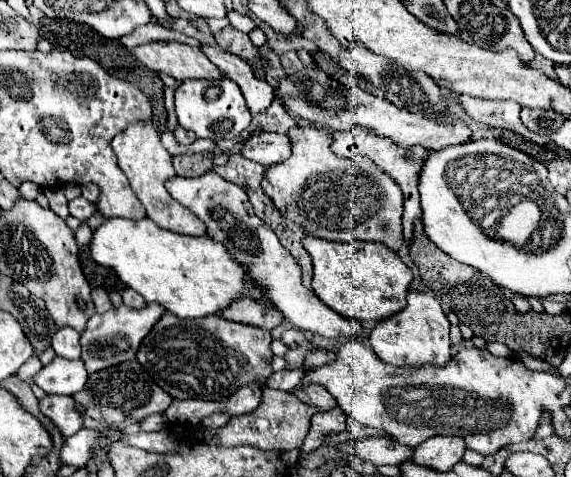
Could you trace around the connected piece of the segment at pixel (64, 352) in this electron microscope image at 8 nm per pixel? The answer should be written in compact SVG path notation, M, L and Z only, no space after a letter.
M58 328L56 334L52 336L52 348L56 352L56 356L74 360L80 358L80 342L78 342L80 334L74 328Z

